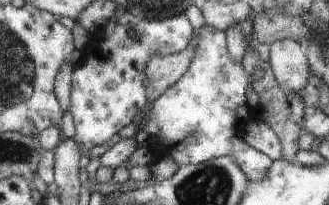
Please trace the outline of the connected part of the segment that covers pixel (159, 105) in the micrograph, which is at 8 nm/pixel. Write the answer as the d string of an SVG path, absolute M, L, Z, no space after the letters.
M203 25L197 35L197 47L189 69L151 103L151 109L146 113L149 119L141 125L140 129L149 134L153 157L167 155L181 166L229 155L249 182L261 181L269 175L273 160L245 143L243 127L239 125L239 119L235 119L237 109L247 103L247 85L249 73L242 63L235 63L227 53L225 32Z

